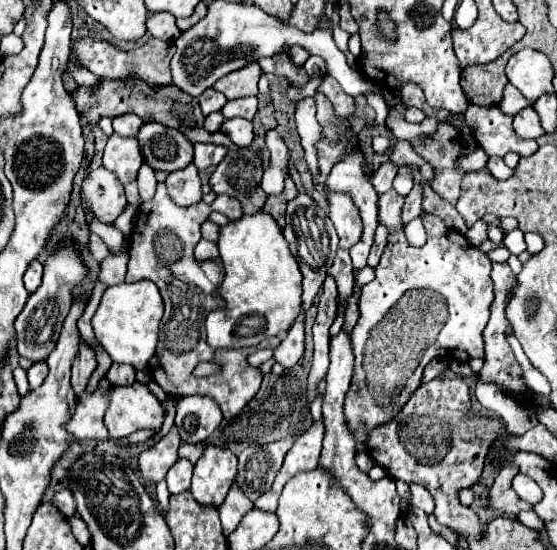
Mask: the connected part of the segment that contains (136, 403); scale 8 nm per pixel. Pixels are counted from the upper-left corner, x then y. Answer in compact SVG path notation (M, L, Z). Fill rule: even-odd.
M141 383L111 387L105 427L113 439L127 437L137 429L161 429L163 407L157 397Z

